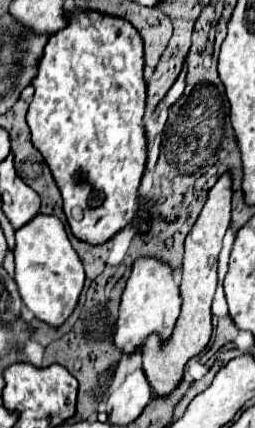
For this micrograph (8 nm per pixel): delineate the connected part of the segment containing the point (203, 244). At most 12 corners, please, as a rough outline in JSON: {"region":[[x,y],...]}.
{"region":[[224,174],[186,238],[182,310],[148,338],[144,374],[168,398],[212,334],[210,304],[232,182]]}

